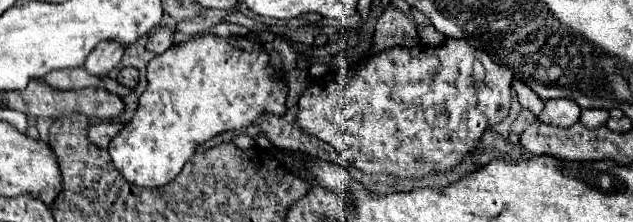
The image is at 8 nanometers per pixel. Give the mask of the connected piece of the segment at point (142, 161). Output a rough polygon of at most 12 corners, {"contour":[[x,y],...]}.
{"contour":[[246,36],[174,44],[108,152],[162,188],[198,144],[282,116],[288,82]]}

